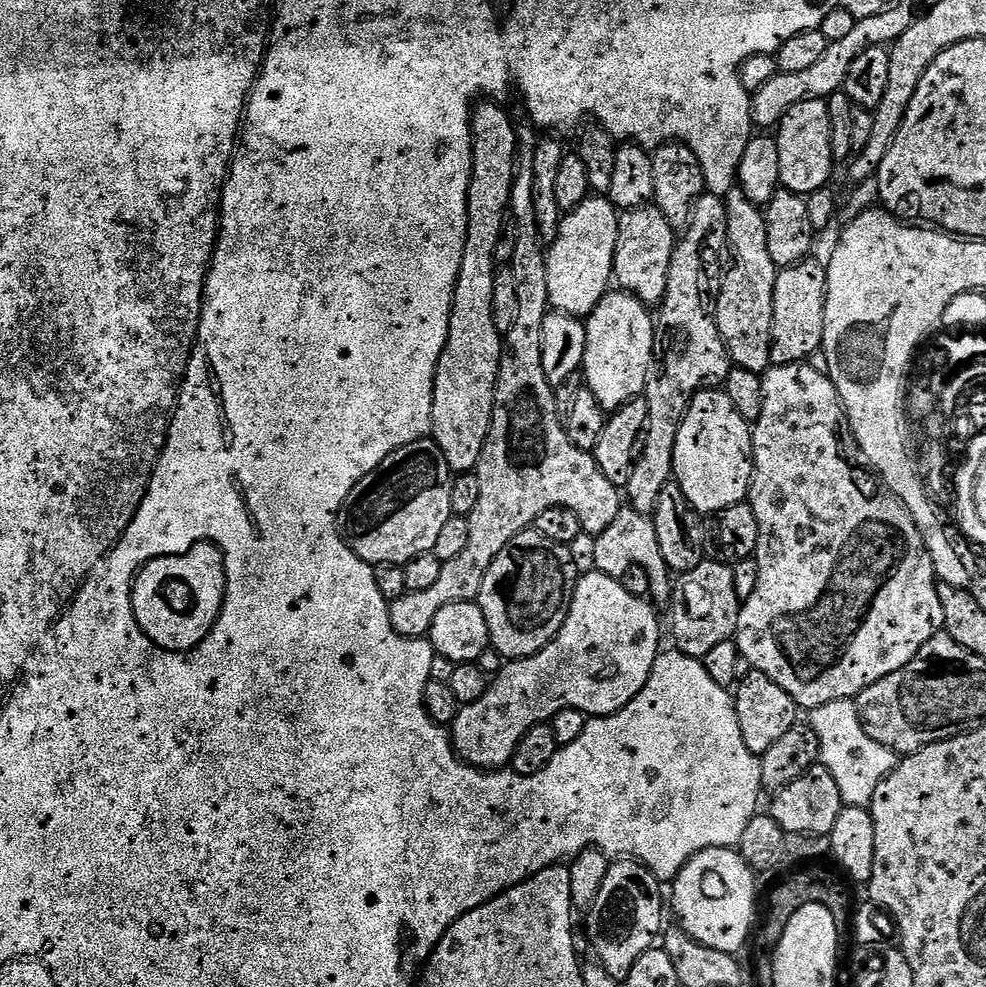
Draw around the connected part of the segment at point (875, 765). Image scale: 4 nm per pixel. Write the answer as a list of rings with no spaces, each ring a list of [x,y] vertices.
[[[855,699],[826,702],[826,706],[811,709],[811,726],[818,734],[820,743],[819,763],[838,782],[845,805],[849,808],[868,808],[874,798],[874,790],[896,769],[897,753],[892,752],[882,742],[874,742],[860,721]]]

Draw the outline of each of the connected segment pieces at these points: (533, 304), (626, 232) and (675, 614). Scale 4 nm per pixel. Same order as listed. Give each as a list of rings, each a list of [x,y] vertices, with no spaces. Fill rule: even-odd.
[[[522,123],[516,129],[516,143],[518,145],[518,159],[516,161],[516,177],[512,183],[512,202],[510,205],[510,216],[514,221],[516,229],[516,241],[514,242],[514,258],[510,262],[510,269],[514,274],[514,279],[517,283],[518,290],[518,318],[515,319],[514,326],[510,326],[510,330],[503,337],[502,347],[500,349],[500,369],[498,370],[498,382],[496,383],[496,401],[494,402],[494,410],[492,411],[492,428],[488,431],[488,437],[484,439],[484,449],[480,455],[480,460],[477,462],[474,473],[478,478],[479,483],[479,497],[478,504],[474,506],[474,510],[466,519],[470,526],[470,539],[466,550],[462,550],[462,554],[458,554],[458,558],[450,558],[450,562],[446,562],[442,566],[442,575],[431,584],[427,590],[418,590],[417,592],[404,592],[402,598],[391,601],[388,609],[390,610],[390,626],[394,626],[394,630],[399,636],[405,636],[411,640],[419,640],[427,637],[431,633],[434,626],[434,617],[437,616],[438,610],[442,610],[442,606],[450,606],[451,604],[467,604],[469,602],[479,601],[480,591],[482,590],[482,582],[486,582],[486,573],[490,570],[490,566],[494,562],[494,558],[498,558],[498,554],[502,554],[502,550],[506,550],[509,542],[517,536],[520,532],[529,531],[535,525],[538,514],[543,514],[545,510],[550,510],[554,506],[562,506],[566,510],[574,510],[574,514],[578,514],[578,518],[582,522],[585,533],[589,537],[595,538],[602,534],[602,530],[607,530],[610,522],[614,522],[614,518],[618,518],[622,507],[622,492],[621,489],[614,486],[614,482],[610,482],[610,478],[606,478],[606,474],[602,474],[602,470],[598,466],[595,455],[590,452],[583,452],[578,450],[578,446],[574,446],[574,442],[570,442],[568,437],[568,430],[565,421],[562,419],[562,412],[556,409],[556,392],[557,389],[546,378],[546,370],[542,370],[542,322],[547,318],[550,305],[548,299],[550,298],[550,282],[546,282],[546,270],[548,269],[548,258],[546,255],[545,245],[542,243],[538,223],[535,222],[534,216],[534,154],[538,143],[538,132],[531,123]]]
[[[649,206],[621,211],[618,242],[612,263],[615,283],[623,291],[637,296],[642,303],[659,306],[666,294],[666,282],[677,239],[677,229],[672,228],[670,222],[666,222],[660,208]]]
[[[705,558],[698,566],[694,566],[694,570],[683,573],[673,587],[670,611],[672,611],[672,636],[676,639],[675,647],[685,652],[687,656],[703,658],[706,654],[710,654],[710,650],[714,650],[714,646],[733,639],[738,630],[741,603],[734,588],[733,565]]]

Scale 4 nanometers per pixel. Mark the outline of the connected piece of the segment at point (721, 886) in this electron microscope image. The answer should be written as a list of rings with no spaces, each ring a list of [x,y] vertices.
[[[707,848],[697,856],[688,859],[688,865],[671,881],[670,908],[676,911],[679,927],[683,928],[690,938],[702,946],[710,946],[719,952],[739,953],[739,948],[749,940],[754,932],[752,919],[756,916],[756,880],[747,862],[741,858],[739,851],[732,848]]]

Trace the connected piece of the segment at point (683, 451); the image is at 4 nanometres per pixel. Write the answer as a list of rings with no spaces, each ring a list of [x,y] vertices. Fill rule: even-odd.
[[[722,390],[699,392],[693,398],[674,446],[672,475],[690,506],[701,514],[715,514],[726,506],[745,503],[752,487],[752,428],[734,410]]]

